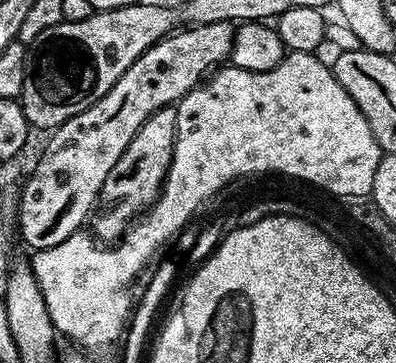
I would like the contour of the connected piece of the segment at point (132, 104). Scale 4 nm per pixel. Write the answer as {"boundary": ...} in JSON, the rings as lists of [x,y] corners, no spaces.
{"boundary":[[[226,20],[181,27],[161,37],[102,99],[51,130],[52,138],[18,196],[18,237],[29,245],[29,250],[53,249],[62,239],[70,239],[70,235],[85,228],[110,171],[114,171],[114,163],[122,159],[122,151],[130,147],[130,139],[138,135],[142,123],[163,105],[179,103],[205,80],[220,63],[216,61],[231,54],[233,32],[233,22]]]}

